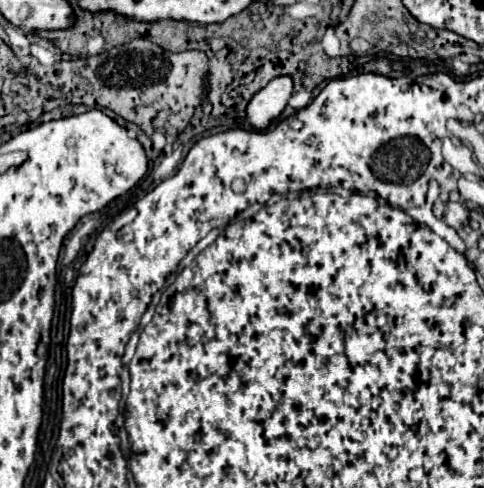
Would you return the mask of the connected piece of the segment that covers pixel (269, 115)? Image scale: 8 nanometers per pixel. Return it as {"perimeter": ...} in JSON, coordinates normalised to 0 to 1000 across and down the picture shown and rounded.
{"perimeter":[[[599,158],[562,162],[545,182],[537,182],[537,191],[529,191],[517,203],[508,219],[508,244],[525,264],[545,268],[587,227],[599,195],[603,195]]]}

